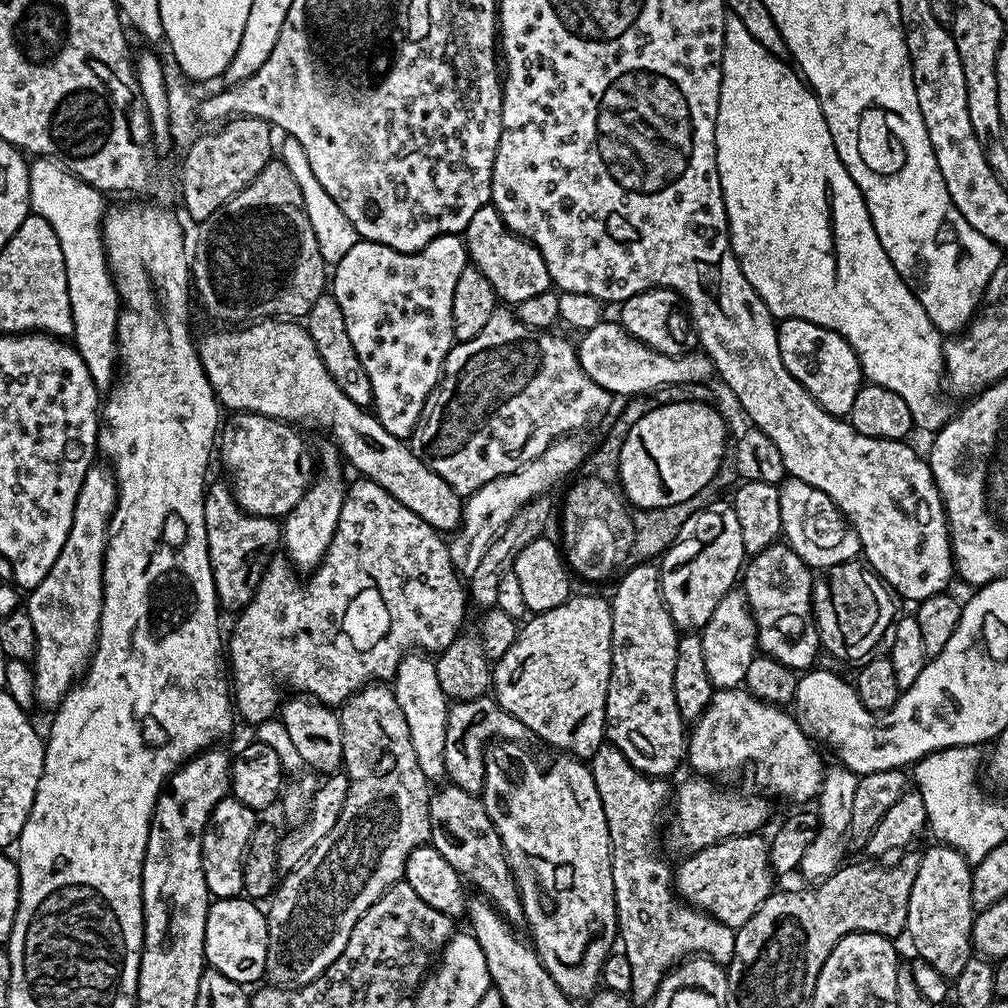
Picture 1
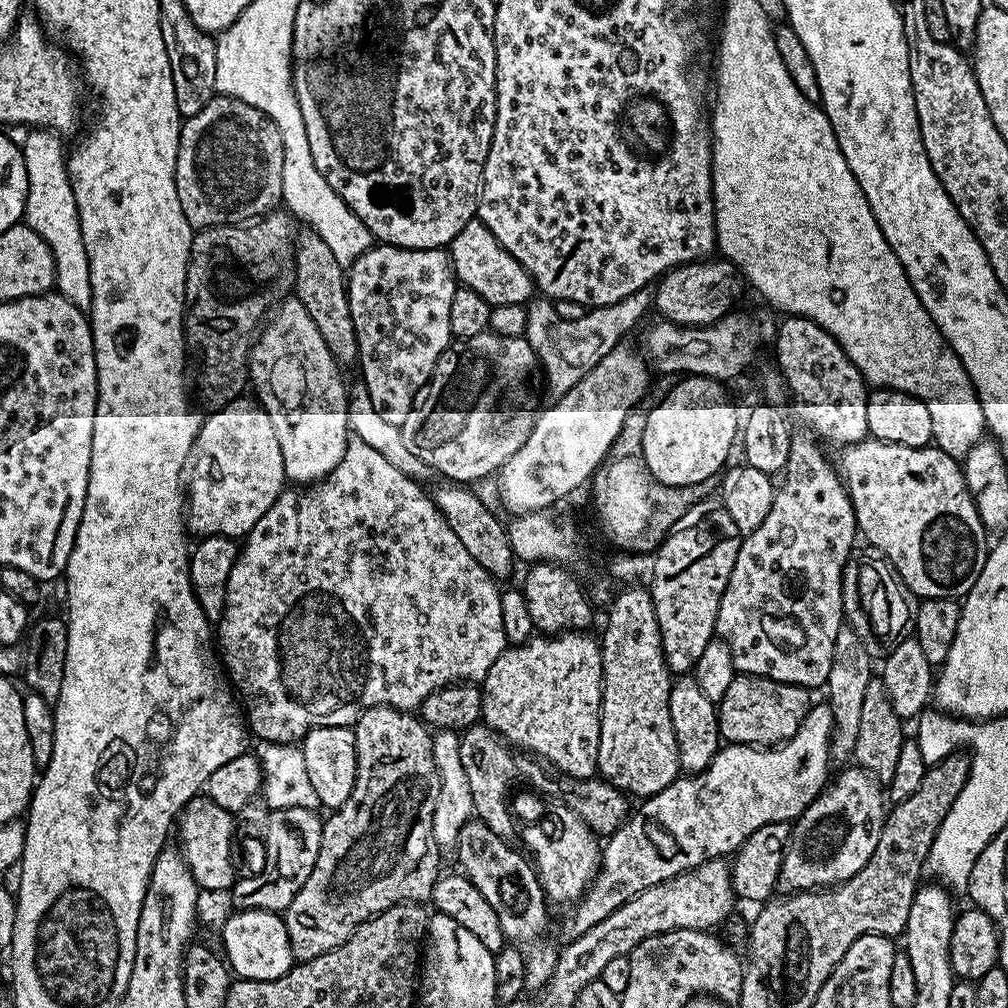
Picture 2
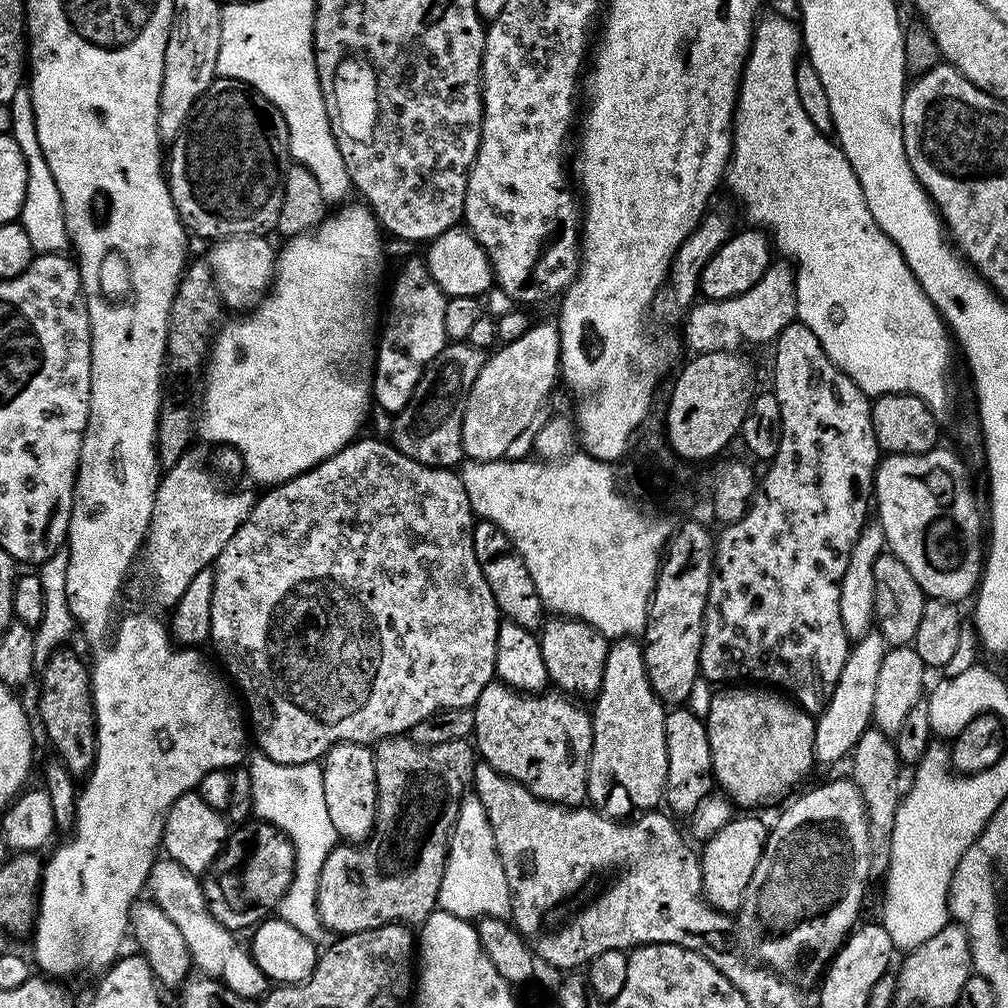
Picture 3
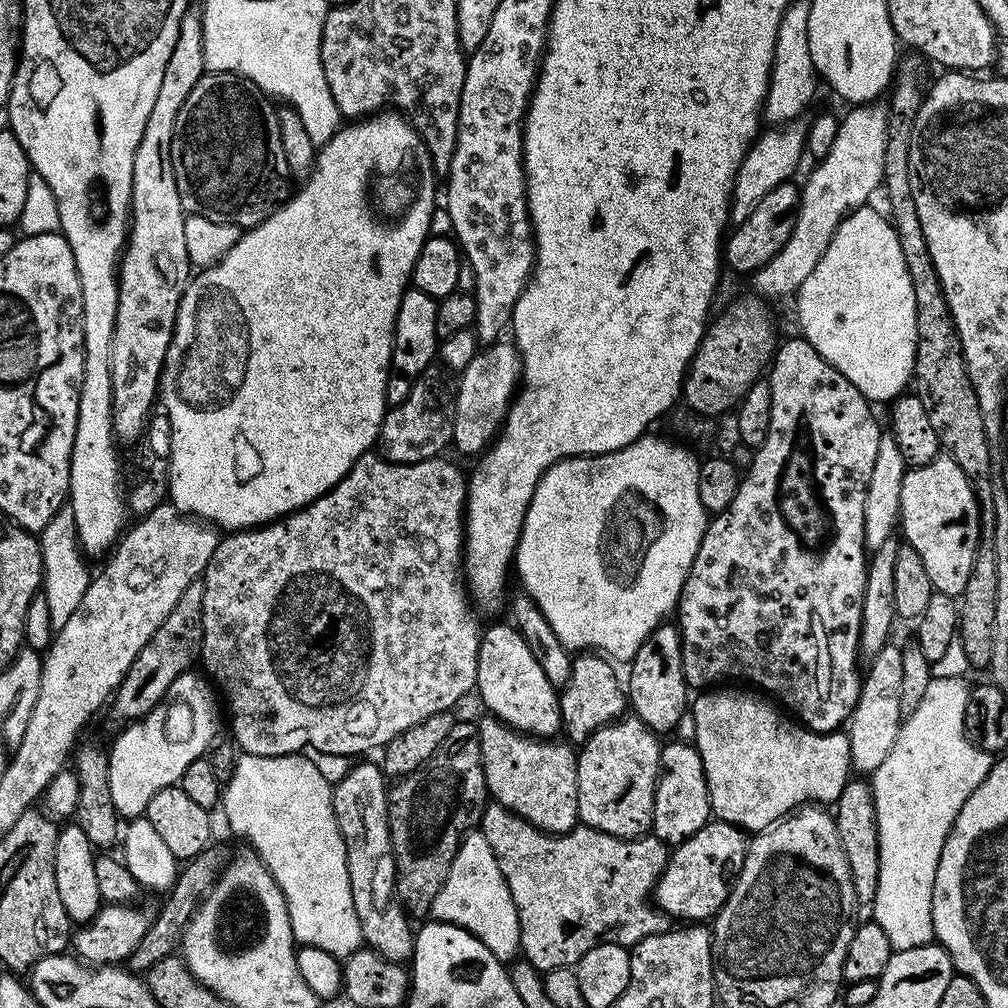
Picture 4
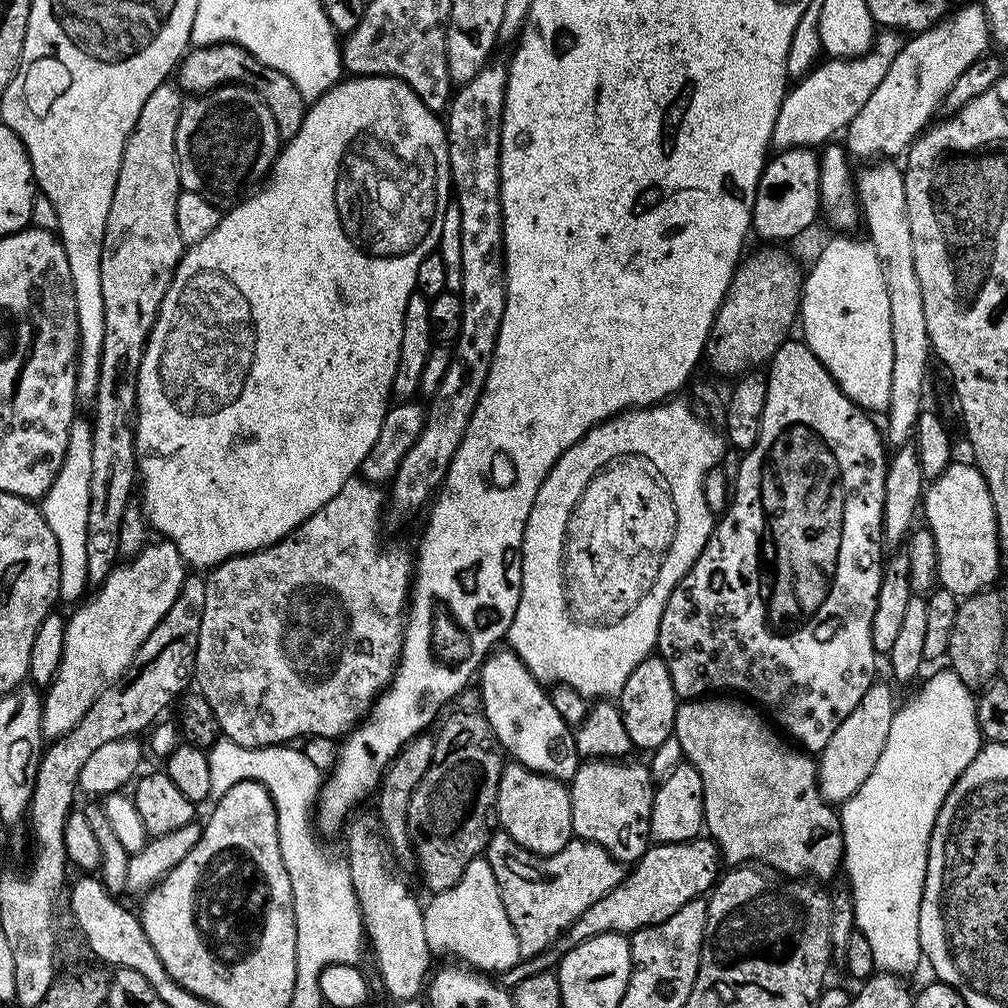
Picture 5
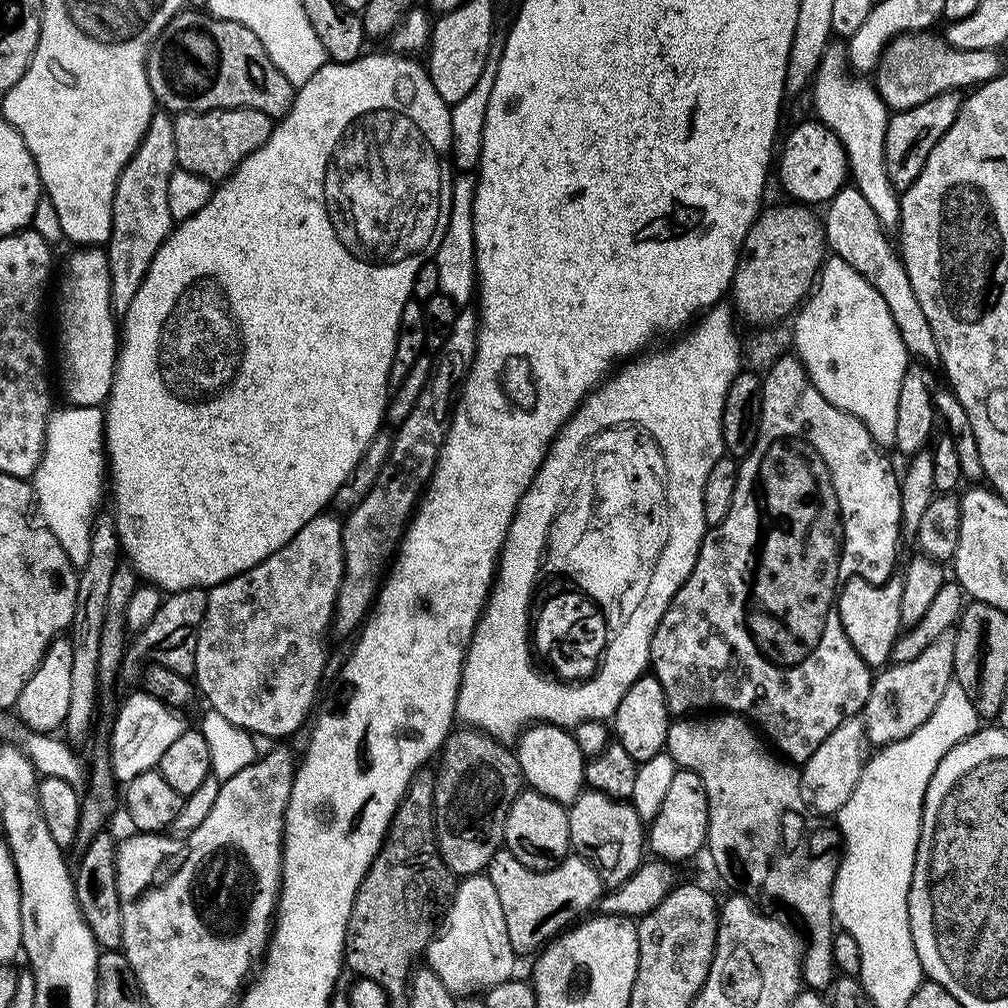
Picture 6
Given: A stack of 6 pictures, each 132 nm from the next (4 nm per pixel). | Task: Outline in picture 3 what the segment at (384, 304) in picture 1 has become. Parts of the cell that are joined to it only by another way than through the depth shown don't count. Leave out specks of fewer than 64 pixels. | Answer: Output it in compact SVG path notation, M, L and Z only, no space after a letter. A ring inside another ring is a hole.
M423 259L408 260L401 266L392 284L392 293L389 296L387 293L386 311L378 328L372 398L381 413L395 414L404 409L414 394L416 383L428 368L428 363L444 348L448 340L447 301L448 297L430 276L430 270Z

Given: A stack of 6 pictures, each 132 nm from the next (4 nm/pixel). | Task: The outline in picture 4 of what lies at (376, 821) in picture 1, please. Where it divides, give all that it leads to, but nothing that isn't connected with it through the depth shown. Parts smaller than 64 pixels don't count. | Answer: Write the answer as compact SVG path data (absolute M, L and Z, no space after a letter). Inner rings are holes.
M457 722L446 734L446 742L428 759L424 767L408 776L401 776L391 785L388 794L388 821L392 853L396 859L396 894L401 904L413 917L424 916L436 904L438 890L450 874L460 842L479 825L490 793L486 786L484 767L480 757L480 737L475 723Z

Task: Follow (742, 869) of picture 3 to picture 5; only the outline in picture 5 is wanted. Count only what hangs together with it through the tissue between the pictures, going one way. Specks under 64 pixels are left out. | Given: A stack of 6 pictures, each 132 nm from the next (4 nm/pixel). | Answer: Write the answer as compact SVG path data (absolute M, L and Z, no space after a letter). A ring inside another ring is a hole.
M697 838L677 844L653 843L642 854L642 858L631 865L629 872L632 873L625 880L613 883L606 895L594 902L594 906L586 906L586 910L582 910L578 919L553 942L552 947L536 956L521 958L514 966L510 966L510 970L499 973L500 987L511 990L525 978L553 971L565 952L574 950L574 946L595 936L611 932L631 934L666 922L670 914L678 914L686 902L701 899L716 884L722 872L722 857L716 841L711 838Z

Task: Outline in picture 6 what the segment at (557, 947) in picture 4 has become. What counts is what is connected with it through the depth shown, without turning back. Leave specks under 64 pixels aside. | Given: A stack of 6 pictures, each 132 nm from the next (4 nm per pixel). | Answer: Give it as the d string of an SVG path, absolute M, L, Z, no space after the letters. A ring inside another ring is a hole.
M502 846L494 858L490 858L486 875L498 893L502 918L506 918L506 934L510 934L510 946L517 954L543 949L573 921L583 917L587 908L595 909L602 895L602 885L594 866L575 854L570 854L550 870L535 872L522 866L522 862Z

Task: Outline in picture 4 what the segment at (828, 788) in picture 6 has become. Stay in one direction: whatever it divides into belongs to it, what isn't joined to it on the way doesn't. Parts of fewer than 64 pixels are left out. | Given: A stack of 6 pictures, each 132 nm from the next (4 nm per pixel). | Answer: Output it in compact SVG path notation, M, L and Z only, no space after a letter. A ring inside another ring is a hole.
M889 642L878 654L870 660L869 668L862 676L860 697L852 718L846 728L850 742L852 767L857 773L871 774L882 762L886 762L886 754L894 746L900 733L902 713L900 699L902 698L902 651L895 648L895 643ZM860 771L860 772L859 772ZM865 772L865 773L864 773Z

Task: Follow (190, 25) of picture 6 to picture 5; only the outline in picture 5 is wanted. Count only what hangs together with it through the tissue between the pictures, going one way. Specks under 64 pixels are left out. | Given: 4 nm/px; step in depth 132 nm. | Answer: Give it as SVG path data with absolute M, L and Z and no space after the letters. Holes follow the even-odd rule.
M205 44L193 47L181 59L174 76L179 87L188 94L208 92L211 88L218 88L222 84L245 84L266 101L270 114L274 114L274 122L281 137L291 138L294 134L298 134L304 121L306 101L298 86L294 86L294 82L290 82L286 74L258 62L258 58L251 56L240 44Z

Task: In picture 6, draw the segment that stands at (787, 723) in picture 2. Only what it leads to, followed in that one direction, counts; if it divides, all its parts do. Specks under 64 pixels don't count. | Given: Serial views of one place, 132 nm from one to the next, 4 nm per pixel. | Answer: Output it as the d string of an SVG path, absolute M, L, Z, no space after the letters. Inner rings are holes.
M700 714L695 718L673 719L668 725L664 747L677 768L698 774L706 786L706 852L712 855L712 864L717 874L732 890L748 894L751 888L757 888L770 899L796 911L797 918L808 931L806 947L803 949L803 983L809 989L831 989L838 976L832 953L832 937L837 927L836 915L832 913L832 891L836 871L840 868L842 837L839 827L831 819L816 815L806 806L800 793L800 768L770 750L769 745L758 735L757 729L739 714Z

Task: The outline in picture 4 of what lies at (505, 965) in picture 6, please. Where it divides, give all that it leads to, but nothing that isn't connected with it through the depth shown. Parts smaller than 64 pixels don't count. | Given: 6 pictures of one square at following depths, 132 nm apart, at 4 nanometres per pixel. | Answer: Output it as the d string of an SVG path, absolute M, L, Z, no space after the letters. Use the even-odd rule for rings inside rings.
M473 830L461 840L450 874L436 895L436 904L472 904L466 921L468 931L475 932L476 937L500 960L512 962L517 959L521 951L518 910L502 878L502 870L498 870L494 850L490 850L490 842L486 842L483 832Z

